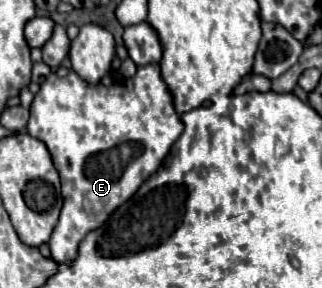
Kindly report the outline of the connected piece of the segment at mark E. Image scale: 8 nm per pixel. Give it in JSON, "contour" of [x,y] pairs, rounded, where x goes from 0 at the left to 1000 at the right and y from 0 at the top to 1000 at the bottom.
{"contour":[[[494,219],[444,226],[413,267],[345,302],[276,295],[233,247],[202,267],[158,253],[90,385],[84,455],[146,503],[189,608],[196,726],[152,830],[158,892],[220,920],[258,823],[307,795],[488,594],[568,434]]]}

